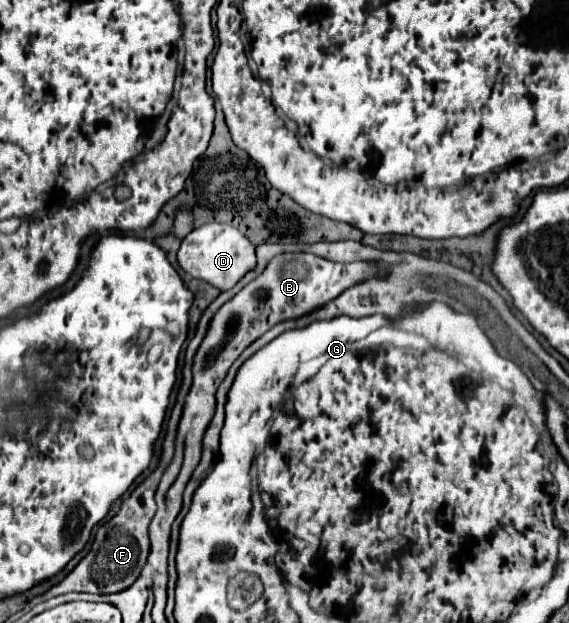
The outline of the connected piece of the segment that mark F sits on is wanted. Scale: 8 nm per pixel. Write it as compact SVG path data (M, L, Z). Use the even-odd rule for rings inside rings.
M163 455L161 465L121 503L121 509L97 529L95 541L91 545L89 555L55 587L51 587L45 595L37 597L35 601L47 601L55 595L61 593L71 593L71 591L85 591L85 593L99 593L99 595L111 595L125 591L135 583L135 579L141 575L141 569L147 563L147 555L151 551L149 545L149 523L157 511L155 503L155 491L161 481L161 475L167 465L167 455Z

